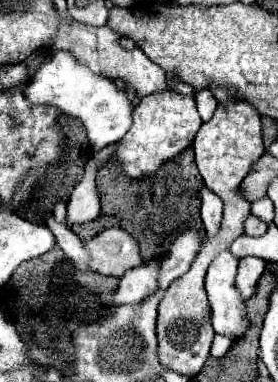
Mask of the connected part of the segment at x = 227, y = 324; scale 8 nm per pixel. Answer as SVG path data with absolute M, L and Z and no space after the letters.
M223 249L209 265L205 289L209 295L209 303L213 309L211 321L215 333L241 337L245 333L245 305L235 287L239 259L227 249Z

